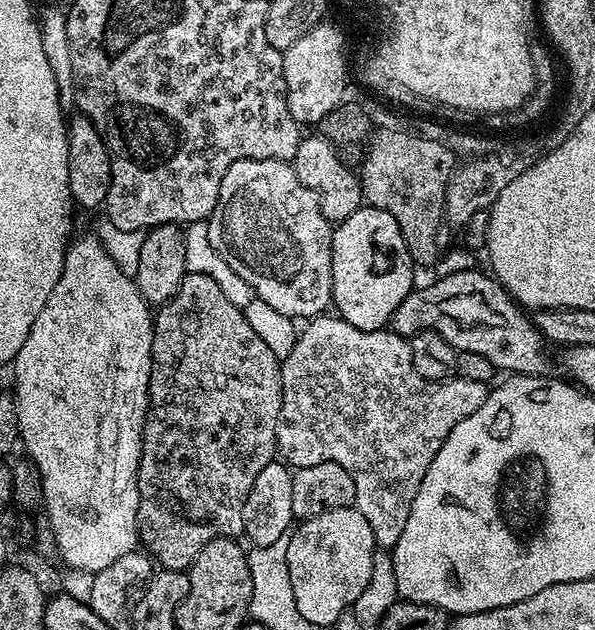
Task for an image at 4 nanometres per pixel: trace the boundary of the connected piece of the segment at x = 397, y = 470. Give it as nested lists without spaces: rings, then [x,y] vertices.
[[[335,313],[317,315],[304,327],[307,328],[302,328],[298,332],[298,339],[293,345],[292,352],[281,361],[283,404],[279,414],[279,424],[275,430],[278,454],[295,469],[307,466],[308,462],[313,465],[321,465],[322,463],[341,465],[341,469],[345,469],[345,473],[349,473],[349,477],[353,477],[353,485],[355,486],[353,506],[361,513],[361,517],[365,517],[365,521],[369,521],[369,529],[373,529],[376,548],[394,549],[397,541],[401,541],[401,532],[405,530],[405,521],[409,521],[409,509],[413,509],[417,489],[421,489],[421,481],[425,481],[425,473],[429,469],[437,449],[441,449],[441,445],[445,445],[445,437],[449,437],[449,433],[462,419],[469,417],[469,413],[481,409],[481,405],[487,400],[489,394],[488,384],[458,377],[441,380],[421,377],[421,373],[417,373],[411,364],[410,342],[404,336],[394,335],[390,329],[362,331],[349,325],[349,321],[340,319]]]

